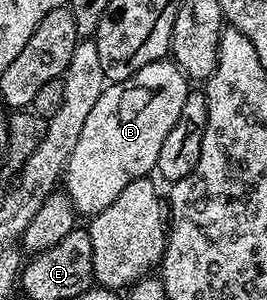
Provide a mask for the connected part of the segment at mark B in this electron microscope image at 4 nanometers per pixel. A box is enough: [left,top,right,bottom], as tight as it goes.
[63,58,190,218]

